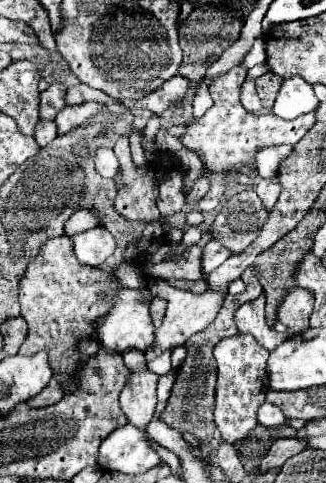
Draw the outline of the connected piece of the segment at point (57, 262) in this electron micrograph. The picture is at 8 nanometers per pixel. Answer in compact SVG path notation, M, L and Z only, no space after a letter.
M69 236L45 240L39 254L33 262L29 262L19 282L21 318L29 326L19 354L29 356L45 350L49 354L53 372L65 372L71 376L71 384L67 388L67 392L71 392L85 360L99 350L99 338L95 332L97 318L111 310L119 288L123 286L111 278L111 274L77 262Z

